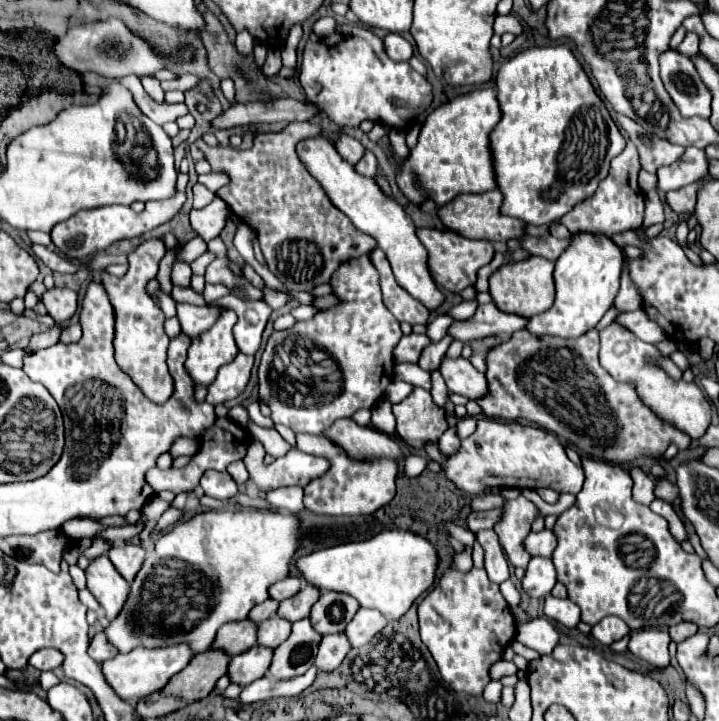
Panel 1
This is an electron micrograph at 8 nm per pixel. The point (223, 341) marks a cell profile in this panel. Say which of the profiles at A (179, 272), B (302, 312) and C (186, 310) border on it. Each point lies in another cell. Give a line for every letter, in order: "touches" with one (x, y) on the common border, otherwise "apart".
A: apart
B: apart
C: touches (211, 326)

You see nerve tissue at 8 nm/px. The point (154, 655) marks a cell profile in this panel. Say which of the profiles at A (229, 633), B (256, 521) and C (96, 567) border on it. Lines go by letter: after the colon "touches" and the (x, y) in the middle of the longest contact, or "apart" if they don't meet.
A: apart
B: touches (160, 646)
C: apart

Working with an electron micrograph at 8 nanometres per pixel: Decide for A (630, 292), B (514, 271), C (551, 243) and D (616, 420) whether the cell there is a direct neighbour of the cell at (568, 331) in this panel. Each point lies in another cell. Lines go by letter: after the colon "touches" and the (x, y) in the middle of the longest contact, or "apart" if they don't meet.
A: touches (620, 275)
B: touches (554, 295)
C: touches (563, 250)
D: touches (558, 336)

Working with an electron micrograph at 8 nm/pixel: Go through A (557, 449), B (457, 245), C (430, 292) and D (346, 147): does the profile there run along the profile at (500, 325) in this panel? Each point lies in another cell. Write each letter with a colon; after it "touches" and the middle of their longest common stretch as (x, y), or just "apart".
A: apart
B: apart
C: apart
D: apart

